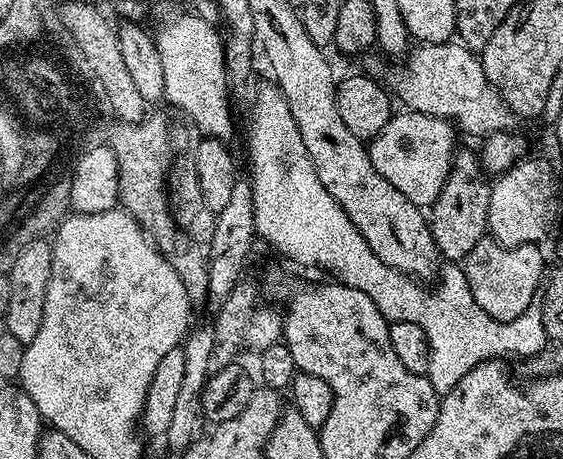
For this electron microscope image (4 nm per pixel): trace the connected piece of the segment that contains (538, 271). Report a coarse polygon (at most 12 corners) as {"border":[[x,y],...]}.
{"border":[[486,236],[463,259],[475,304],[506,322],[527,312],[547,274],[531,242]]}

